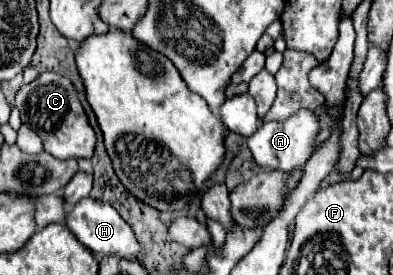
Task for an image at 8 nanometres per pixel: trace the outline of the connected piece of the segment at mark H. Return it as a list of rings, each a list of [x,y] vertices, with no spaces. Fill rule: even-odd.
[[[82,199],[68,215],[66,219],[68,229],[76,235],[76,239],[88,247],[92,253],[100,253],[100,255],[118,255],[122,259],[138,259],[140,251],[142,251],[142,243],[136,239],[132,227],[118,215],[118,211],[100,201],[100,199]]]

